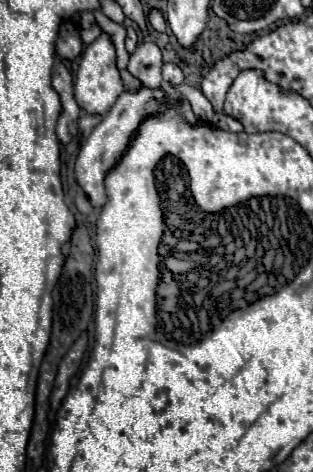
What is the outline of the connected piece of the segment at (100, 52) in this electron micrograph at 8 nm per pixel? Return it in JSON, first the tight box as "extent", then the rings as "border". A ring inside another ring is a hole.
{"extent":[74,33,124,115],"border":[[[102,33],[92,45],[86,45],[84,51],[82,51],[82,59],[80,59],[78,73],[76,73],[76,83],[74,83],[76,103],[80,105],[82,111],[86,111],[90,115],[104,115],[112,109],[112,105],[116,103],[116,99],[122,91],[124,91],[124,87],[122,87],[120,73],[116,69],[114,45],[112,45],[110,37]]]}

